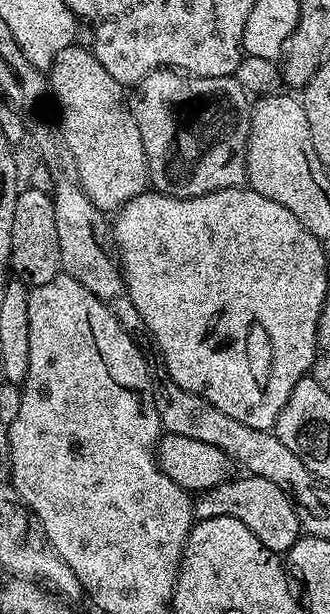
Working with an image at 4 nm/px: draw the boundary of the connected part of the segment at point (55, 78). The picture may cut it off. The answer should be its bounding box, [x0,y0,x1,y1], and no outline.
[50,43,150,211]

